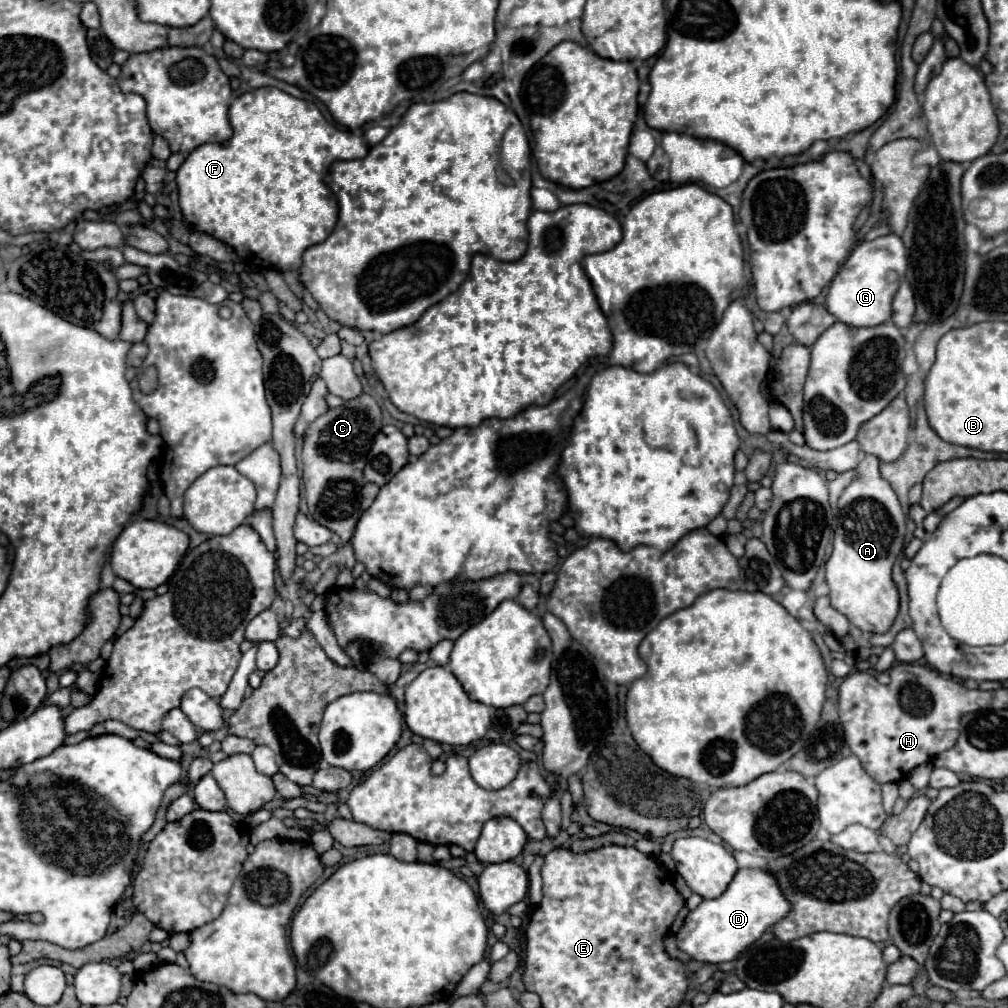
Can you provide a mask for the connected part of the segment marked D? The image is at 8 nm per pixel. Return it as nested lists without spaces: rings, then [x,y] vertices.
[[[738,870],[726,892],[714,900],[702,900],[690,914],[686,916],[682,928],[676,932],[676,946],[686,952],[692,960],[704,964],[722,964],[734,960],[744,948],[754,944],[772,924],[782,920],[790,912],[790,902],[786,902],[782,890],[778,888],[776,878],[766,870]]]

